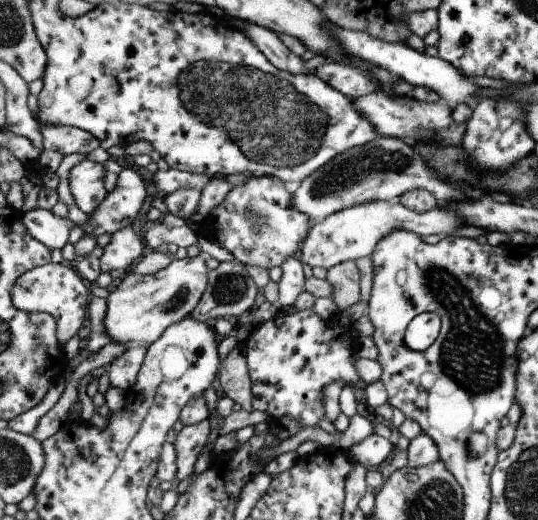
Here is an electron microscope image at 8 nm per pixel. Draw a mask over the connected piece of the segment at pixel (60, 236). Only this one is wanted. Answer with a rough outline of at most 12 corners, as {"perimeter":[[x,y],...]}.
{"perimeter":[[24,211],[22,221],[48,249],[68,245],[77,226],[53,211]]}

